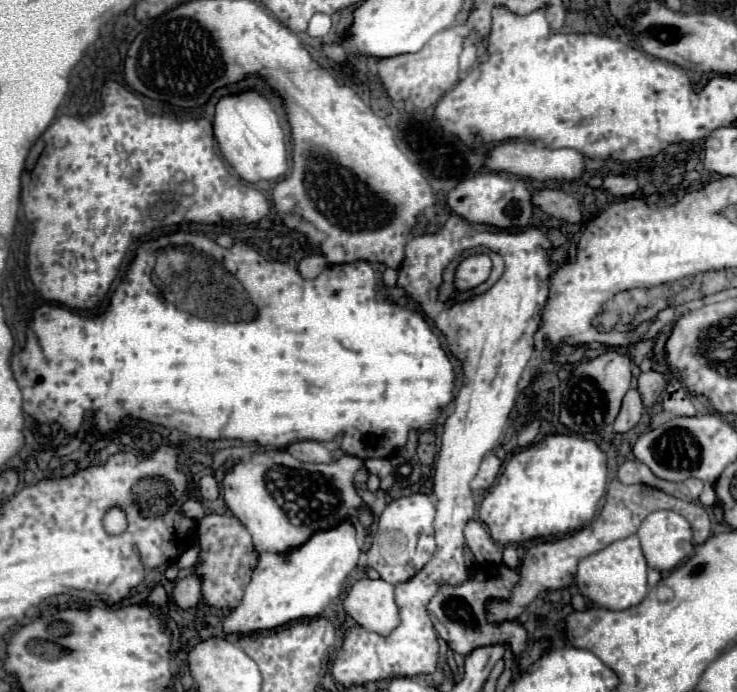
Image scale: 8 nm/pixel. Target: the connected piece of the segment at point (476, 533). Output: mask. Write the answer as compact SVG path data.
M470 520L464 528L464 536L466 536L466 546L470 548L478 564L500 564L502 562L502 552L498 550L498 544L494 544L494 540L490 538L490 534L480 522Z

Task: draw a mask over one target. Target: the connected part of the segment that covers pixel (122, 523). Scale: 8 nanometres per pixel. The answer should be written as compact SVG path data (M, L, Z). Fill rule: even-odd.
M110 508L110 512L104 516L104 526L110 534L122 534L126 530L126 514L122 508Z

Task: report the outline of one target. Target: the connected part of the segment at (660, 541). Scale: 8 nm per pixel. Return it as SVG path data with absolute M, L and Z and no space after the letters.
M670 510L648 514L638 528L638 538L648 566L658 572L676 568L694 550L690 522Z

